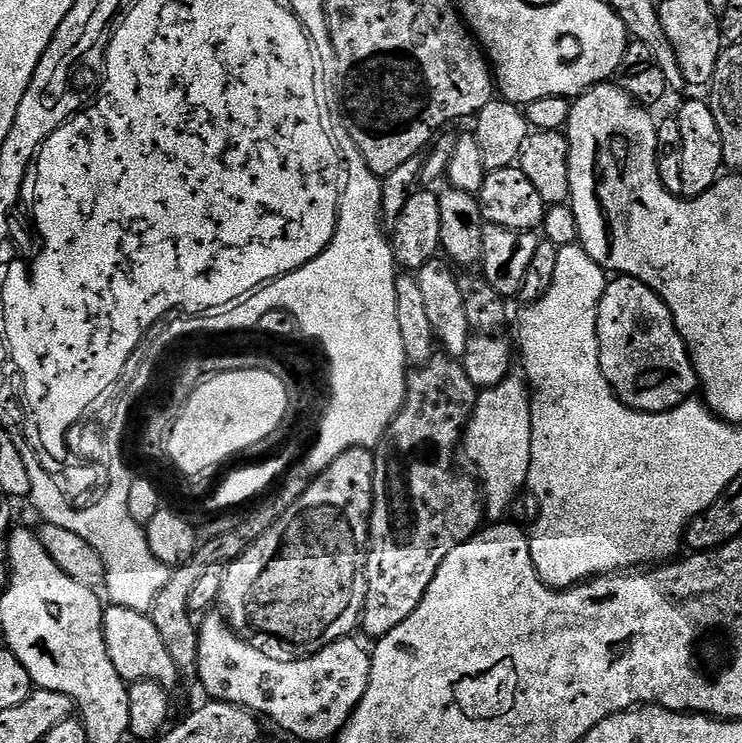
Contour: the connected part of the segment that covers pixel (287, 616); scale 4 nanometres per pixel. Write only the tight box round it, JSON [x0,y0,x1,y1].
[219,448,376,650]

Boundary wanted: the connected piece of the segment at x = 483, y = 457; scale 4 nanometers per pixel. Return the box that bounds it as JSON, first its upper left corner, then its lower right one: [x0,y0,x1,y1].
[462,374,532,522]

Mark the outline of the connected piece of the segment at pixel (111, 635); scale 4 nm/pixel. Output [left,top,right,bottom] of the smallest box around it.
[104,606,181,690]

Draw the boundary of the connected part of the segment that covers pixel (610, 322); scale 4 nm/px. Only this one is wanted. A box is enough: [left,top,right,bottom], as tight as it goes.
[598,276,698,412]

